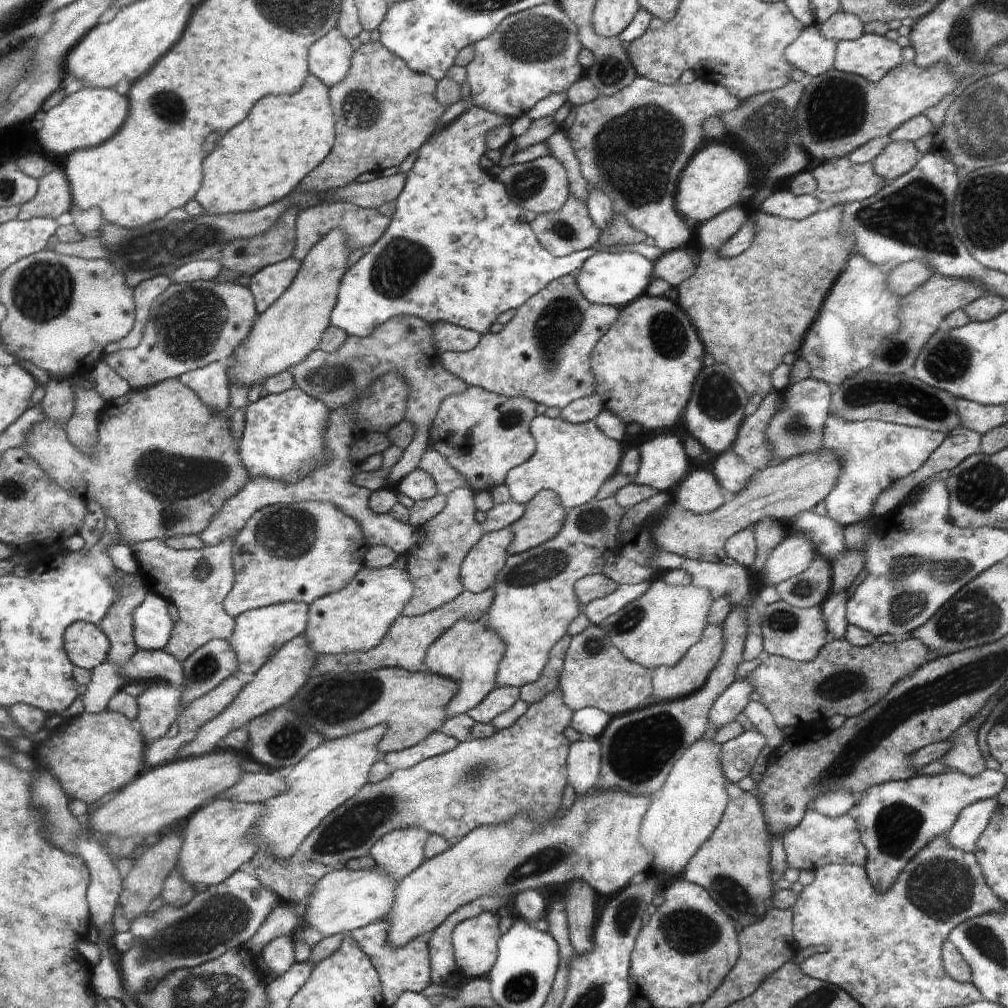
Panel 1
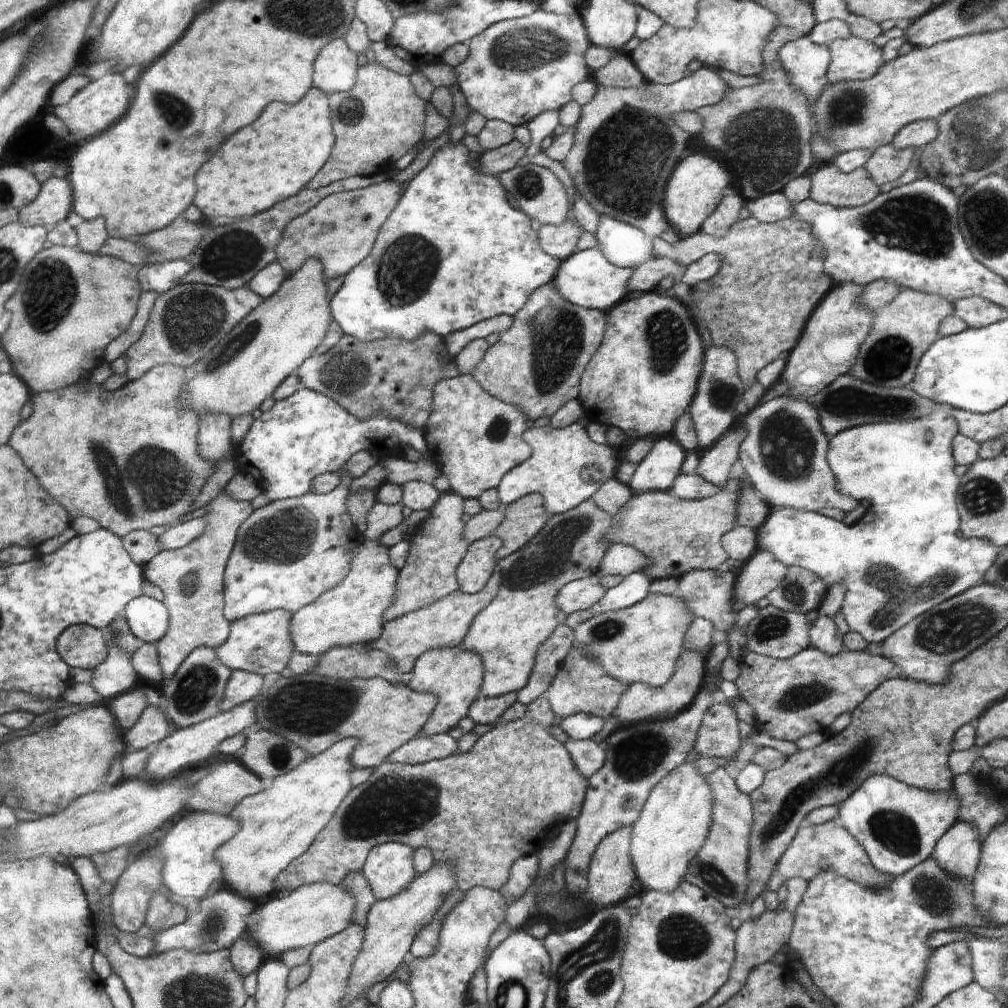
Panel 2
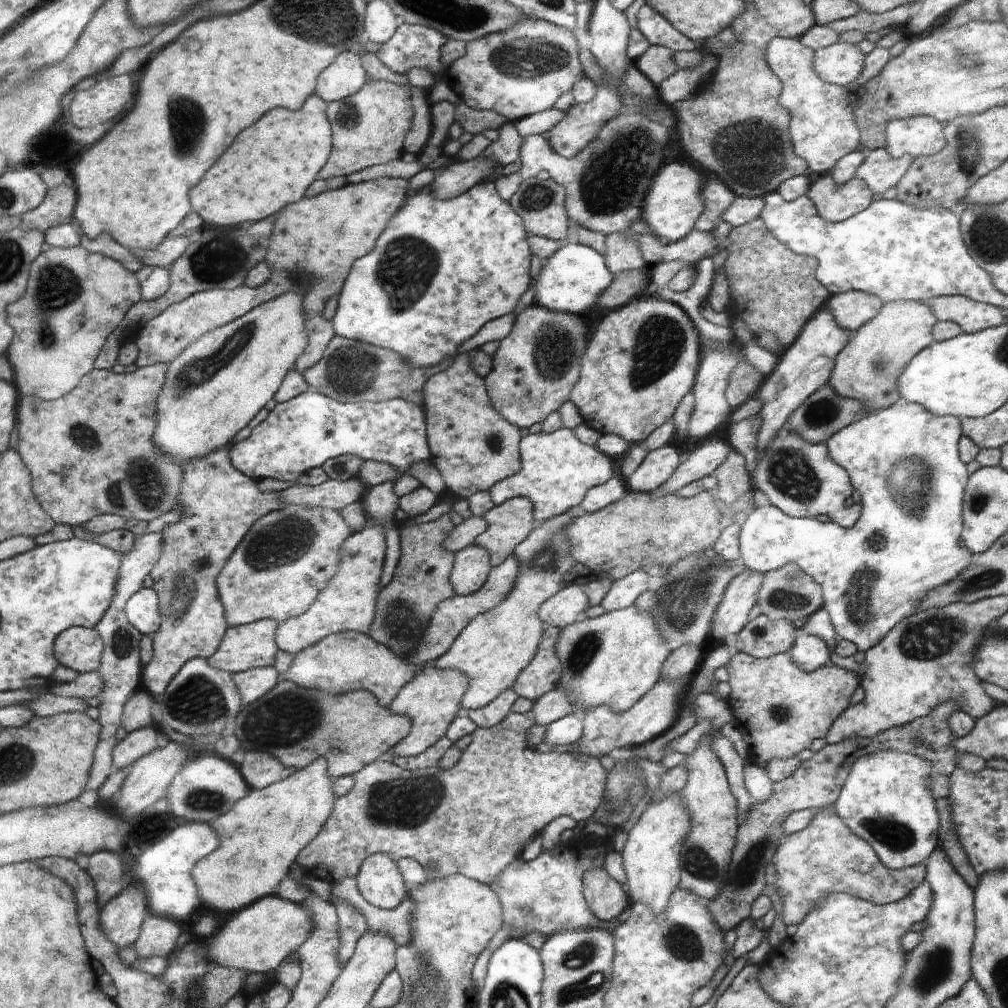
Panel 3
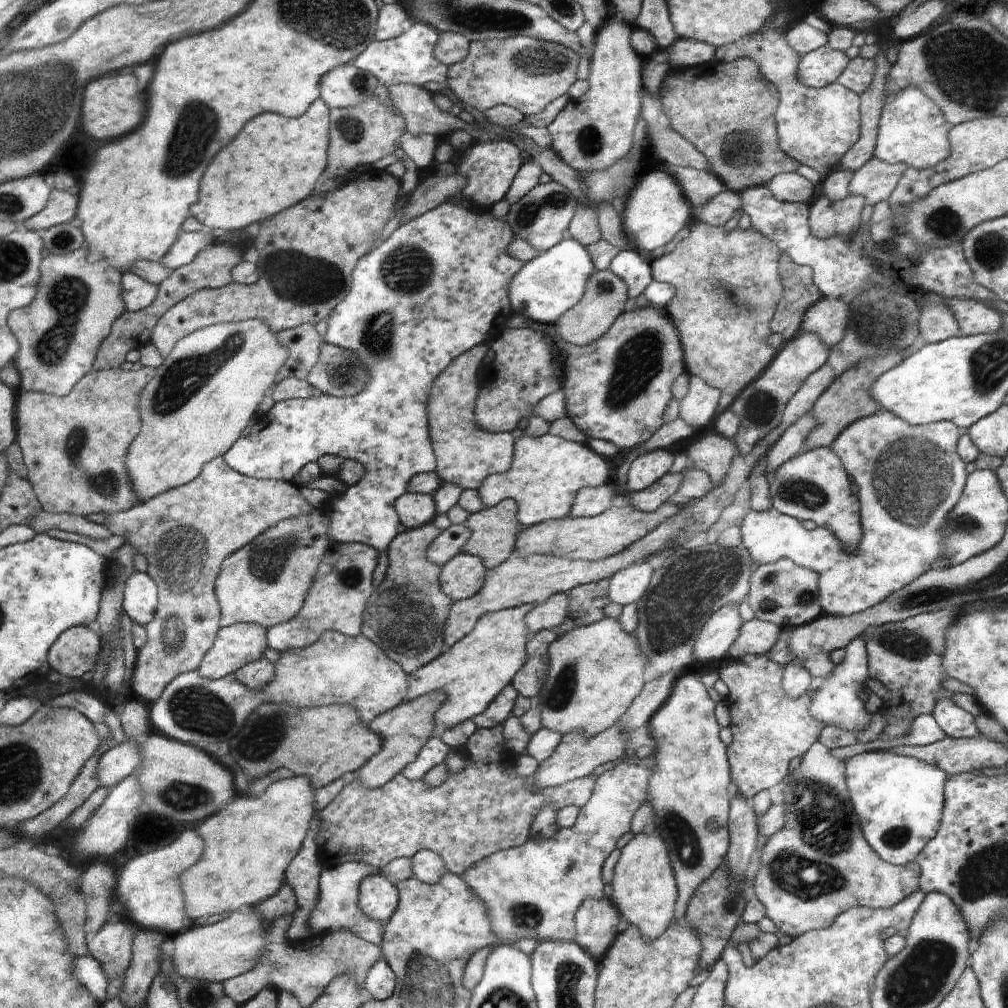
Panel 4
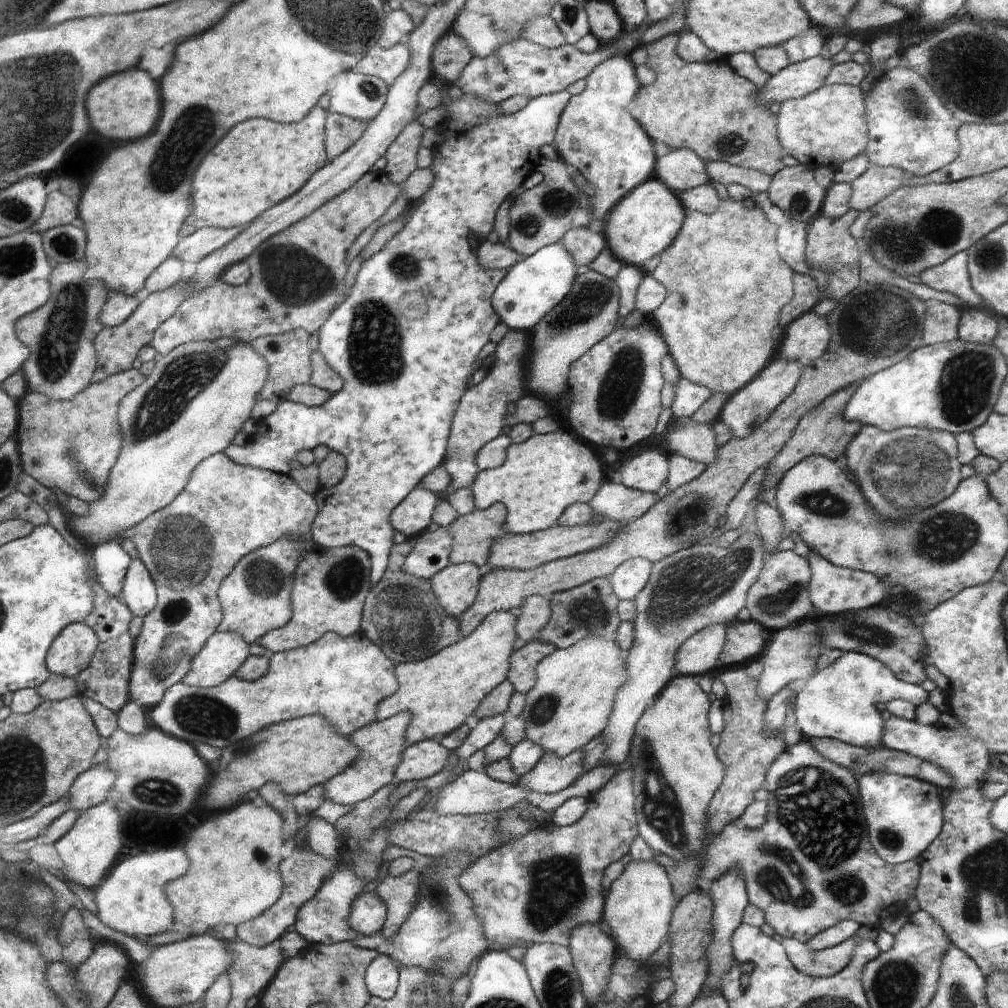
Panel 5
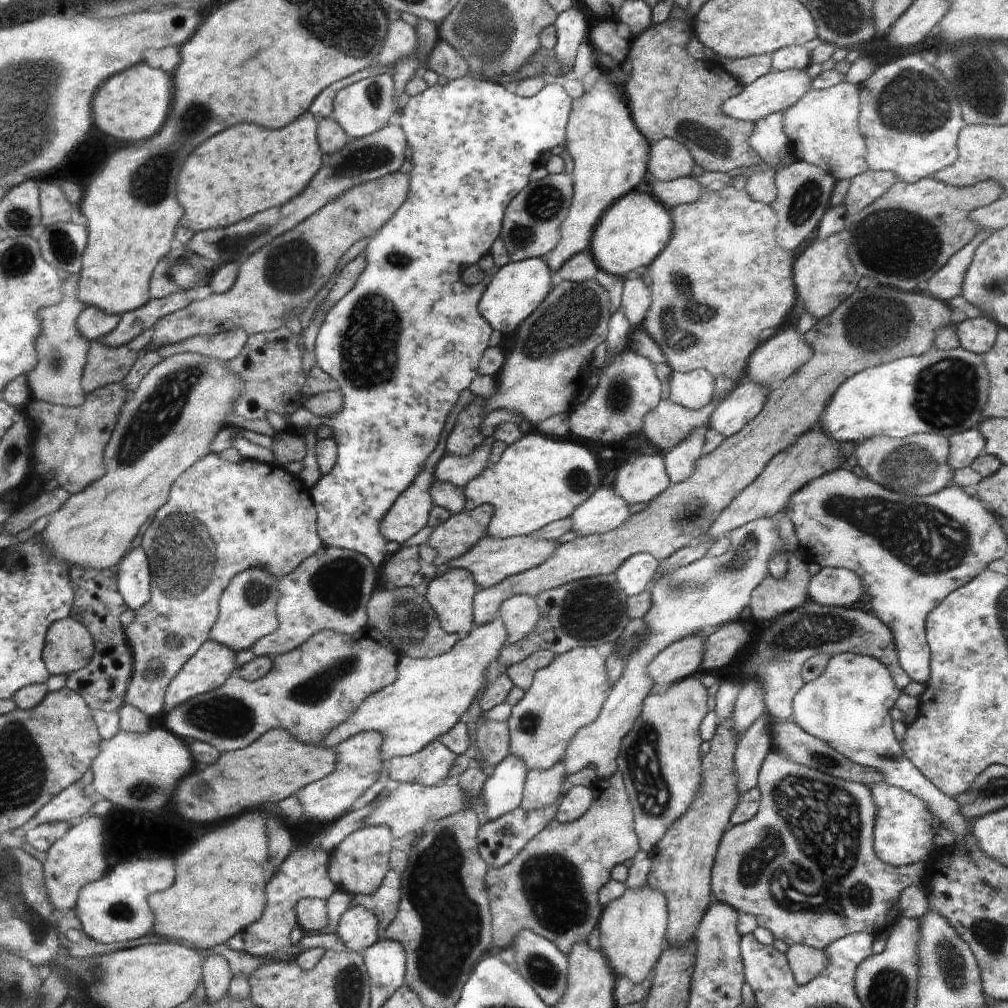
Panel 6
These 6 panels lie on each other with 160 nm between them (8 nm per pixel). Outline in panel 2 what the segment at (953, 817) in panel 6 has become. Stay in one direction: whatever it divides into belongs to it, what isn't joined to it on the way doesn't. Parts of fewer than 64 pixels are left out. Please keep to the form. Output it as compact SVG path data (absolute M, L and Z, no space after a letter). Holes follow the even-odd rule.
M941 406L923 419L904 422L898 420L882 422L880 420L878 423L859 425L836 434L829 440L828 461L837 476L838 490L840 490L840 493L852 497L855 501L872 500L867 513L851 526L846 526L842 521L838 522L817 512L776 507L770 510L768 518L764 520L764 524L756 530L758 551L766 550L766 552L770 552L784 566L798 566L814 572L828 587L832 586L832 584L844 584L846 591L844 592L840 610L842 610L850 631L859 632L869 643L882 642L896 630L908 625L913 618L928 612L930 609L940 605L941 602L980 584L986 578L987 571L994 565L1003 550L1002 547L994 545L988 539L966 538L960 533L960 511L957 509L956 500L960 479L954 473L956 463L953 459L953 440L958 434L958 427L960 426L960 424L956 424L956 421L957 419L950 414L950 410Z

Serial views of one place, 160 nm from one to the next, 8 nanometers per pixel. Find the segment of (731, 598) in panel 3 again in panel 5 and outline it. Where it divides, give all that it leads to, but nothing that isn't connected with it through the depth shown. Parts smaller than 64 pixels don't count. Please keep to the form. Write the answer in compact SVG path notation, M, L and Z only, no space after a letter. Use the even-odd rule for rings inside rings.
M712 624L700 630L676 650L675 668L679 675L701 676L718 666L730 624Z

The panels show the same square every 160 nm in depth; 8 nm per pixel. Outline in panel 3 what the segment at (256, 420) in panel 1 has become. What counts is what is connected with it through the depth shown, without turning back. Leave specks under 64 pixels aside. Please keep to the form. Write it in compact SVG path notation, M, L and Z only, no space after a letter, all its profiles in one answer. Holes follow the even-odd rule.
M313 390L306 391L287 402L276 404L248 438L229 446L228 454L237 470L249 478L271 478L290 484L296 482L308 470L322 467L327 461L341 455L358 456L363 461L390 464L398 470L400 476L408 473L413 464L431 460L422 405L408 402L404 398L372 403L342 403Z

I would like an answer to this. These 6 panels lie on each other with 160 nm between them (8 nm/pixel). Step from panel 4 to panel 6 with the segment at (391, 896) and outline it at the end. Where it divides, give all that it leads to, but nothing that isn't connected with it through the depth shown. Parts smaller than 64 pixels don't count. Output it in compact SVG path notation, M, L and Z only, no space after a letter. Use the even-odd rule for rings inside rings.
M354 906L342 914L336 934L346 951L364 952L380 939L381 923L364 906Z

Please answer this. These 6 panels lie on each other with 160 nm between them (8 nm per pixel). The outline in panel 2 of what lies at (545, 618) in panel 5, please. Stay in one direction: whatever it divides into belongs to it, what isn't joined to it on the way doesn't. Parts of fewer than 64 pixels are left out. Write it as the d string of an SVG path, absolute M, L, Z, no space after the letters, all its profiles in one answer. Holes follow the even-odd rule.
M595 574L583 579L576 579L558 590L554 604L558 610L564 612L564 618L579 610L592 609L594 604L602 600L606 589L602 588L600 580L601 578Z

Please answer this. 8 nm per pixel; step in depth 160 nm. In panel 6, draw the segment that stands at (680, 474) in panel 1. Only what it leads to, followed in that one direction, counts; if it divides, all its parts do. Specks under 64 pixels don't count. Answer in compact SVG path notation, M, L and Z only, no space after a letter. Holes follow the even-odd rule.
M644 454L634 462L622 464L616 474L617 494L631 506L650 503L660 492L665 493L672 483L664 462L658 454Z

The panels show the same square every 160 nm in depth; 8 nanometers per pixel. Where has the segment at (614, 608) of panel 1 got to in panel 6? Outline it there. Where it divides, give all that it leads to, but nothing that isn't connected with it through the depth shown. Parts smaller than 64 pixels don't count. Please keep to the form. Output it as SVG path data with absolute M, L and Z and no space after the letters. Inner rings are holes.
M637 553L615 573L618 586L628 597L645 593L660 569L660 562L652 554Z

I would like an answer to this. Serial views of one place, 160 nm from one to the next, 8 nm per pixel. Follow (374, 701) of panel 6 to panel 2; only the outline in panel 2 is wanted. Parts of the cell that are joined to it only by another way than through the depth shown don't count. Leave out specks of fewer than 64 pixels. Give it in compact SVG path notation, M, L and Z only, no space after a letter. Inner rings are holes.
M591 498L586 499L576 509L550 516L533 541L499 563L498 568L503 573L502 594L493 599L494 606L490 606L474 626L470 624L470 638L459 646L478 654L482 666L485 666L479 697L496 698L516 693L526 686L538 646L558 626L556 616L560 610L554 604L558 590L576 579L596 574L609 550L610 545L604 536L612 522L616 522L613 516L600 510Z

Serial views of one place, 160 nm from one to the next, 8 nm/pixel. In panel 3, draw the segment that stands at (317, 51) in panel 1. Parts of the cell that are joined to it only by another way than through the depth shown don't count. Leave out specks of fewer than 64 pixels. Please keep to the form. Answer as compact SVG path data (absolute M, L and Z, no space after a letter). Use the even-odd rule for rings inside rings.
M344 50L321 74L316 94L325 102L344 101L358 93L366 82L366 70L355 51Z

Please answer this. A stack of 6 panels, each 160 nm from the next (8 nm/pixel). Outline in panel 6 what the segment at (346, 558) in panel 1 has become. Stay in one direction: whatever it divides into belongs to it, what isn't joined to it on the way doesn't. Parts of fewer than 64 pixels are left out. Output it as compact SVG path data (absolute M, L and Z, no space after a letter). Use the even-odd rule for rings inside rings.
M250 568L238 574L230 582L230 590L222 594L222 618L218 618L218 626L214 626L214 640L230 648L236 654L244 650L253 649L256 643L268 634L278 629L276 600L278 600L278 578L274 578L264 568Z

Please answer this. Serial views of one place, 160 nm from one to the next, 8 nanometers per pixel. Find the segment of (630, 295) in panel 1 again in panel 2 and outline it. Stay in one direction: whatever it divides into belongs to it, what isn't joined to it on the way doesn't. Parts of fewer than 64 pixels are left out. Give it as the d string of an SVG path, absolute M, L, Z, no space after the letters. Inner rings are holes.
M598 249L582 250L576 254L570 254L569 258L561 261L556 276L554 276L554 288L560 292L560 296L574 304L586 309L598 311L613 308L620 300L624 300L630 278L634 275L634 268L618 268L613 266Z

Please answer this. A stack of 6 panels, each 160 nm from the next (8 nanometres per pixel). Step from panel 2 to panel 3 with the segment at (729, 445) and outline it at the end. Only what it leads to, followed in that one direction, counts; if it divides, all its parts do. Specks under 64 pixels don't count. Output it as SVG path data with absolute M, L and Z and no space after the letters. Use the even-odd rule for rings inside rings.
M714 440L714 442L702 444L694 452L690 452L688 459L682 462L677 470L674 470L674 474L666 482L666 494L676 495L684 486L713 475L714 470L717 470L718 466L726 461L729 447L726 442Z

